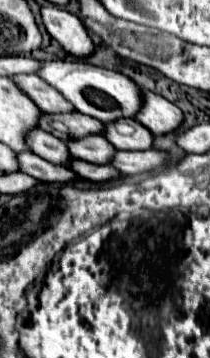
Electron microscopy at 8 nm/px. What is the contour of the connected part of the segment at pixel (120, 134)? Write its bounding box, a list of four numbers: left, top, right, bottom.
[101,118,153,150]

